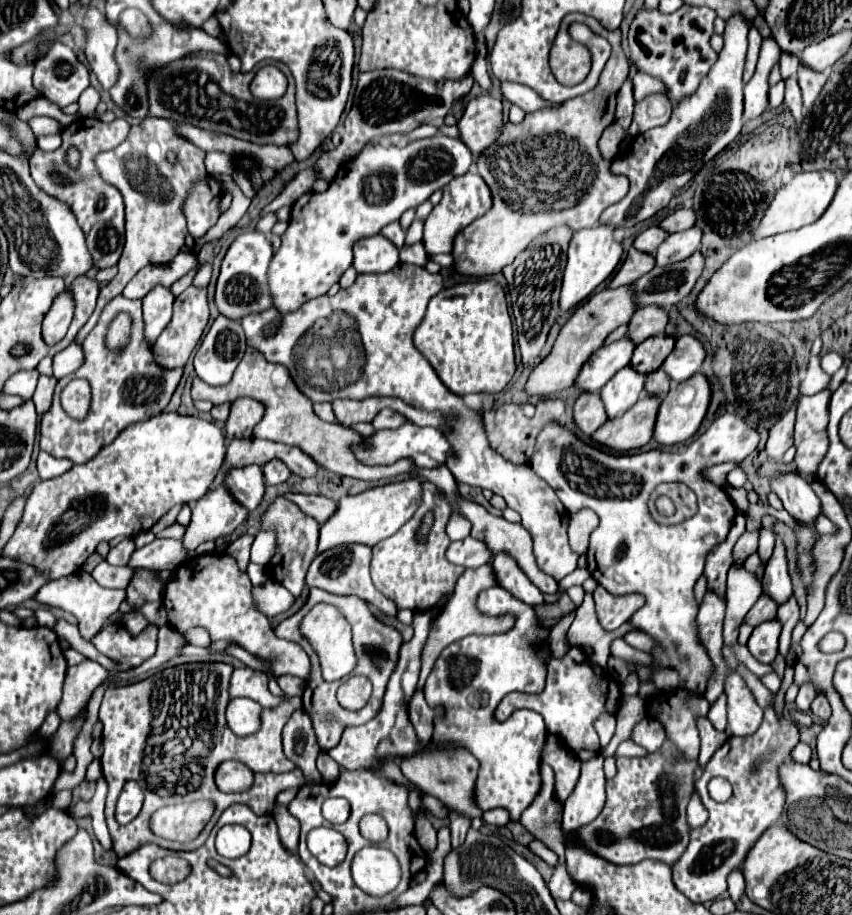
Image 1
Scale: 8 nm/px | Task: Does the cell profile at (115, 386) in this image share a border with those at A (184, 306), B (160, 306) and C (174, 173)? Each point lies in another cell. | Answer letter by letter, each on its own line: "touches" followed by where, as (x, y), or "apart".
A: touches (159, 364)
B: touches (144, 324)
C: touches (99, 316)

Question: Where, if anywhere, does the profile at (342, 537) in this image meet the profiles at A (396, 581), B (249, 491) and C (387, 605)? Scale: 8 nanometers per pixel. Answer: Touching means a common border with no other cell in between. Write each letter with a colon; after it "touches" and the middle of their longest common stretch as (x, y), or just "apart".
A: touches (404, 523)
B: apart
C: touches (345, 543)

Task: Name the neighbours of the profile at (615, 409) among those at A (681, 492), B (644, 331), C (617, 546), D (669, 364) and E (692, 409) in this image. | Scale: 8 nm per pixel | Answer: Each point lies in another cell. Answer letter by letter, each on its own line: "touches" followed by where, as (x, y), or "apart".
A: apart
B: apart
C: apart
D: apart
E: apart

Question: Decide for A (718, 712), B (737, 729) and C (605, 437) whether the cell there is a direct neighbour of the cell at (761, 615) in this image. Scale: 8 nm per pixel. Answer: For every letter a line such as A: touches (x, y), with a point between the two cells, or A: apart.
A: apart
B: apart
C: apart

